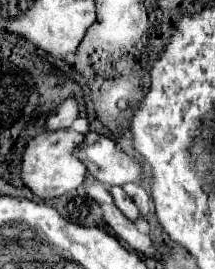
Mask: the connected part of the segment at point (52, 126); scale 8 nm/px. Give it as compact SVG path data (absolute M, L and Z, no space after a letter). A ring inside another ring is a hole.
M69 96L49 118L47 118L47 130L59 130L69 128L79 118L79 104L73 96Z

